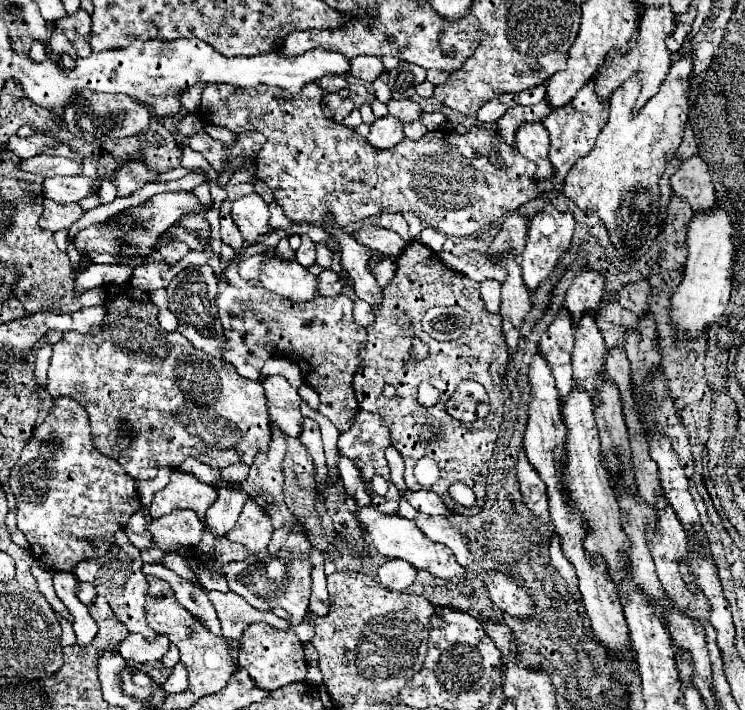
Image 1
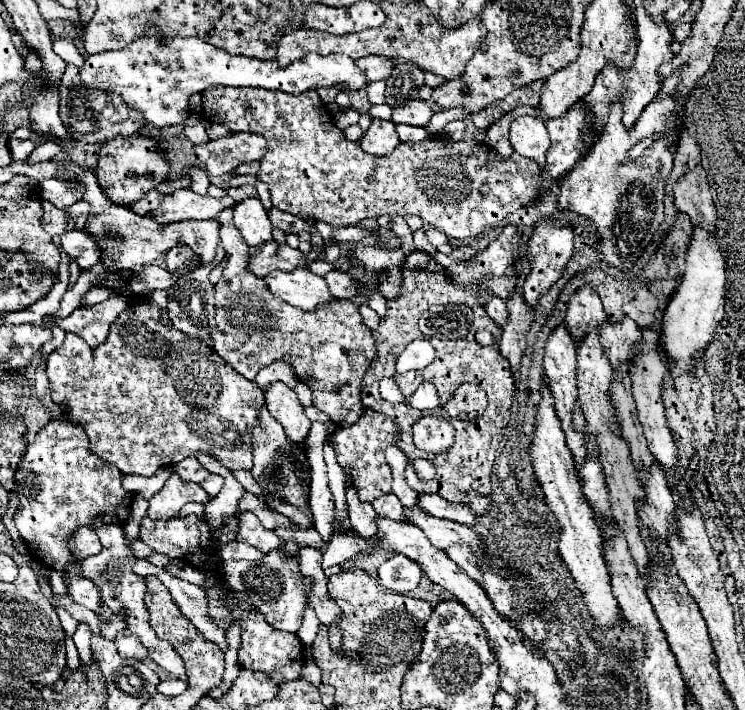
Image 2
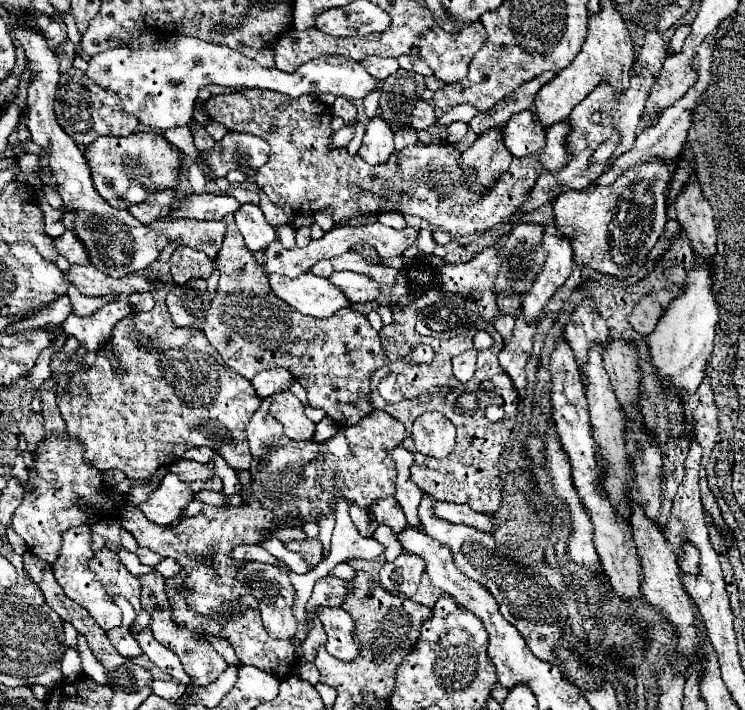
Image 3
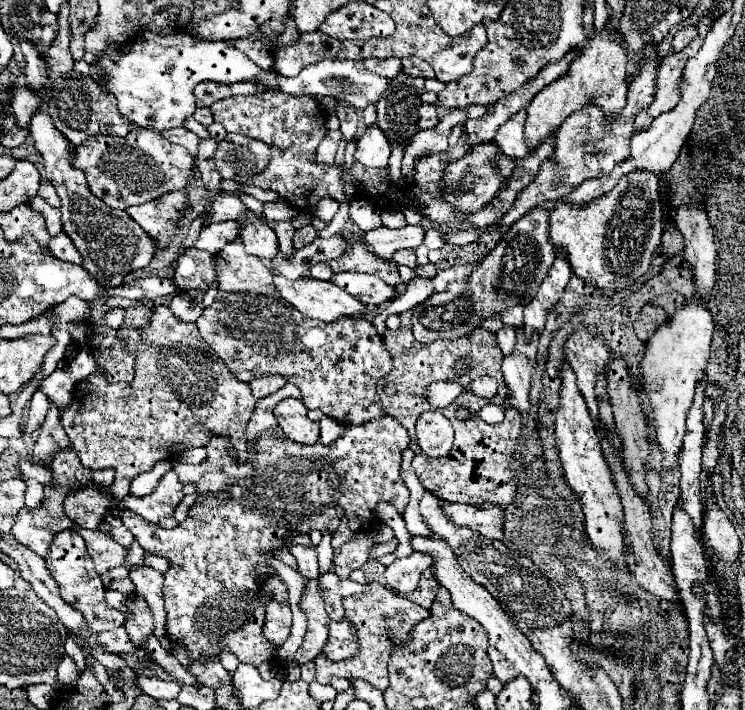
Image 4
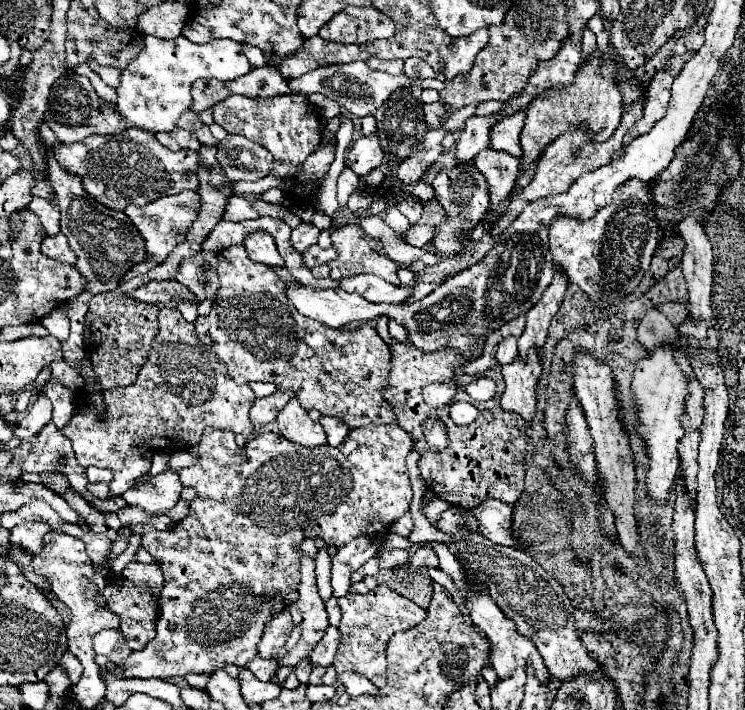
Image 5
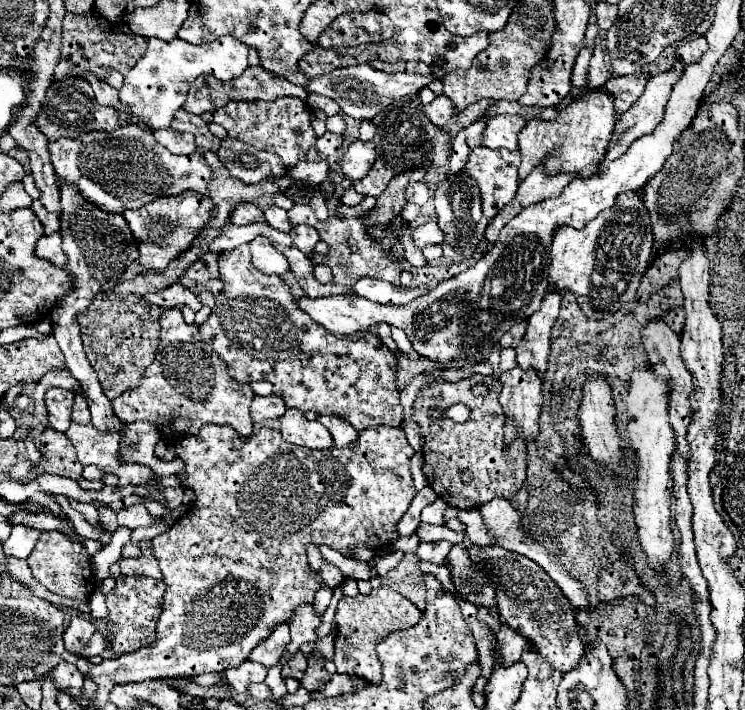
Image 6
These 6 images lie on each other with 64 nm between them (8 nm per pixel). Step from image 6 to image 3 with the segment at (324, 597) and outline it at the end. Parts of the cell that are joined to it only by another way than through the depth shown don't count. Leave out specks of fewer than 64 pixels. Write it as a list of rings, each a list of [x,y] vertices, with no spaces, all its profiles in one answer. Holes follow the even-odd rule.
[[[328,512],[326,516],[322,516],[318,520],[318,528],[320,528],[320,542],[324,546],[324,554],[330,550],[330,536],[334,530],[334,512]]]

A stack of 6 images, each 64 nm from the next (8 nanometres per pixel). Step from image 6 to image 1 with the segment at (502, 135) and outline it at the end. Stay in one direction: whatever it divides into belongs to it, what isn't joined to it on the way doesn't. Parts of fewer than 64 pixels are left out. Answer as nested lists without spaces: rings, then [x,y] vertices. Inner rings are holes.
[[[542,122],[522,124],[516,130],[516,144],[514,146],[520,150],[520,154],[524,154],[528,160],[532,160],[538,166],[536,176],[534,176],[536,184],[540,180],[548,180],[554,176],[552,162],[548,160],[548,148],[550,148],[548,132],[542,126]]]

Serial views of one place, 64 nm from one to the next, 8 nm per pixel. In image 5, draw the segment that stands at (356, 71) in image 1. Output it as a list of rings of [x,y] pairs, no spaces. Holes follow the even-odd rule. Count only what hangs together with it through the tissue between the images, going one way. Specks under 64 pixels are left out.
[[[370,58],[366,64],[372,70],[380,70],[380,72],[386,72],[386,74],[392,74],[392,76],[400,76],[402,66],[404,66],[402,60],[378,60],[378,58]]]

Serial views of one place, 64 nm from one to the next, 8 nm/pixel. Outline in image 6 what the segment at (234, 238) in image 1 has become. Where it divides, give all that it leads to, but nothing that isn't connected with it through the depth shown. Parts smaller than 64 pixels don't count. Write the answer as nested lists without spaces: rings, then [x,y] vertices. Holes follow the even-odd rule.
[[[248,246],[234,248],[220,254],[220,280],[224,290],[218,296],[216,306],[208,320],[198,326],[198,332],[206,344],[210,344],[218,356],[228,364],[228,372],[240,384],[250,384],[254,380],[266,380],[274,384],[274,394],[280,396],[286,406],[298,408],[302,412],[316,412],[328,416],[340,416],[348,420],[356,430],[372,426],[400,426],[404,420],[402,406],[398,400],[398,390],[394,386],[396,358],[382,340],[366,332],[362,336],[336,336],[324,326],[316,324],[308,314],[296,308],[290,288],[278,274],[264,274],[250,262]]]

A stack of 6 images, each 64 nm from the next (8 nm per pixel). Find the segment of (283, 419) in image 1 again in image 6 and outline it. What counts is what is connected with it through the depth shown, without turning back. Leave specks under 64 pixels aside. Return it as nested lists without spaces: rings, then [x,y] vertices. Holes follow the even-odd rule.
[[[288,408],[284,416],[278,418],[280,434],[286,442],[310,448],[310,450],[324,450],[332,446],[330,432],[320,422],[308,422],[304,412],[296,408]]]

